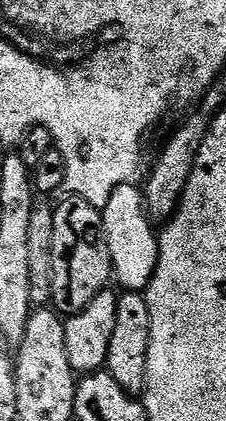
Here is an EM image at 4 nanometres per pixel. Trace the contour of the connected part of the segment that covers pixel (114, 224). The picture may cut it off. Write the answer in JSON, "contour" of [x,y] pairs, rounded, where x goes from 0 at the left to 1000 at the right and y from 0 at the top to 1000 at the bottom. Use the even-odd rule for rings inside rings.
{"contour":[[[575,437],[509,447],[509,456],[491,456],[491,475],[473,475],[473,485],[447,499],[473,589],[491,589],[509,670],[522,670],[513,677],[553,694],[655,691],[695,620],[712,613],[699,549],[642,506],[628,454],[611,444],[602,451],[597,444],[602,439]]]}

